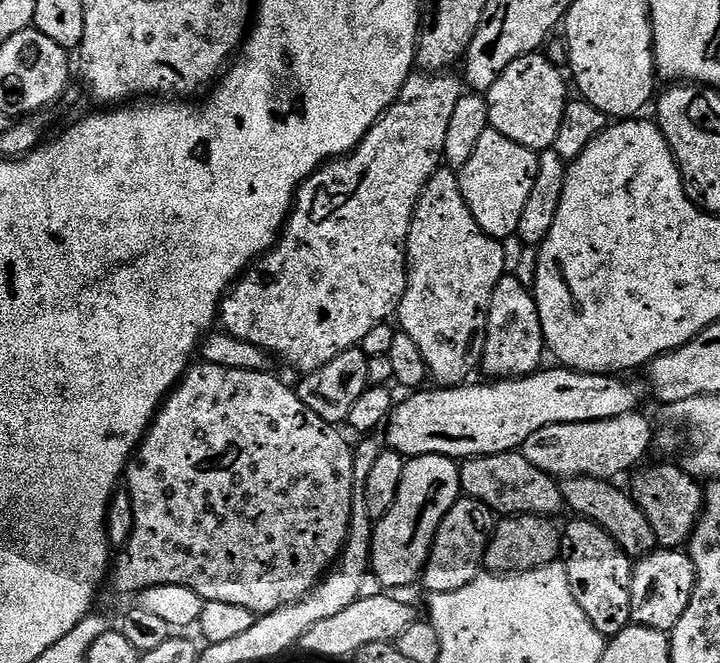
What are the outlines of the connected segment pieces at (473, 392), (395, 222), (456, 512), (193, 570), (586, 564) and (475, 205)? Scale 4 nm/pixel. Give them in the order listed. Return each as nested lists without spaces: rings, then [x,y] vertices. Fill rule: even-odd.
[[[545,367],[531,376],[484,382],[488,384],[436,386],[433,392],[413,391],[409,400],[401,404],[399,401],[393,407],[386,421],[387,447],[405,458],[449,456],[457,462],[474,456],[514,452],[523,449],[526,438],[542,430],[542,426],[622,418],[637,411],[644,400],[644,392],[646,396],[643,383],[635,384],[616,374],[576,372],[572,368],[555,367]]]
[[[413,74],[409,76],[398,94],[396,103],[389,106],[379,122],[364,136],[363,142],[347,156],[329,160],[301,184],[294,197],[294,207],[288,214],[288,222],[276,244],[245,271],[221,300],[218,320],[223,331],[242,342],[248,342],[261,348],[263,352],[269,354],[277,352],[278,355],[285,356],[300,371],[300,374],[307,374],[326,366],[326,362],[338,358],[338,354],[363,345],[363,340],[383,320],[388,320],[391,316],[393,319],[397,315],[408,285],[408,235],[412,225],[412,215],[416,212],[416,203],[420,201],[420,195],[424,193],[424,187],[428,185],[437,168],[441,167],[446,146],[446,129],[450,126],[450,114],[454,114],[454,106],[458,106],[458,98],[466,92],[461,77],[452,75],[456,74]]]
[[[467,498],[457,500],[446,518],[442,518],[442,526],[438,526],[438,534],[432,543],[422,577],[425,593],[462,590],[462,586],[474,582],[484,568],[484,555],[497,523],[498,517],[490,510],[490,506]]]
[[[196,362],[189,367],[188,371],[184,373],[179,384],[172,389],[171,394],[167,400],[160,405],[160,410],[156,414],[155,420],[152,421],[152,427],[144,436],[144,441],[141,442],[140,447],[137,448],[135,456],[132,461],[128,463],[128,471],[126,473],[126,490],[130,494],[130,498],[134,502],[134,534],[130,534],[130,542],[119,553],[120,556],[115,557],[114,567],[110,572],[110,584],[113,584],[118,591],[124,596],[135,597],[137,594],[144,591],[146,588],[153,588],[154,586],[166,586],[173,584],[174,586],[182,586],[194,590],[196,596],[201,596],[205,602],[230,602],[230,606],[246,606],[246,610],[257,614],[265,612],[273,612],[279,608],[290,606],[294,602],[301,600],[307,592],[311,592],[317,584],[320,583],[322,577],[339,561],[344,544],[348,540],[348,531],[350,530],[350,514],[352,513],[352,479],[354,478],[354,462],[352,457],[354,455],[353,445],[347,444],[344,441],[344,436],[340,433],[341,429],[335,424],[327,424],[322,418],[318,418],[318,414],[314,414],[314,410],[310,410],[310,406],[306,406],[300,400],[299,391],[287,388],[282,381],[276,376],[271,376],[271,371],[265,370],[263,372],[251,372],[250,370],[226,370],[226,366],[214,366],[213,364],[206,364],[203,362]]]
[[[572,518],[568,525],[563,525],[560,538],[559,559],[566,566],[566,578],[570,578],[570,590],[574,590],[574,598],[578,598],[578,606],[582,606],[582,614],[590,618],[594,630],[606,638],[618,635],[633,623],[631,618],[632,571],[634,561],[627,556],[592,520]]]
[[[491,126],[482,138],[478,138],[478,146],[474,154],[470,154],[470,162],[458,169],[458,175],[462,198],[466,198],[470,214],[474,214],[486,235],[501,242],[507,241],[507,236],[515,237],[522,210],[526,210],[530,189],[534,187],[534,178],[538,178],[539,161],[537,153],[526,146],[518,146],[518,142],[510,142],[506,134],[498,134],[498,130]]]

